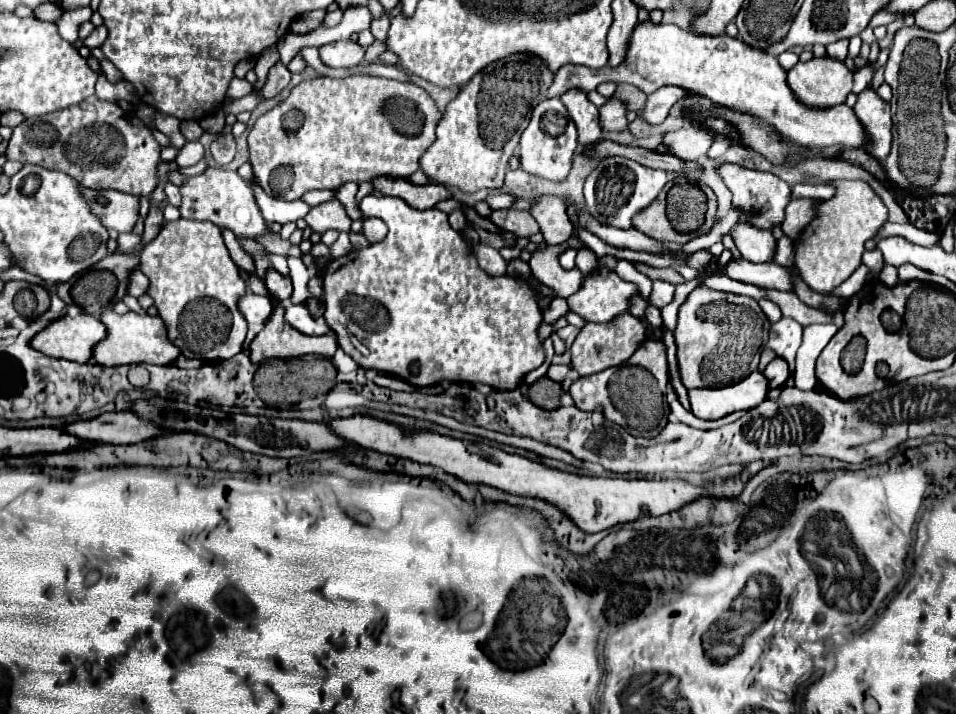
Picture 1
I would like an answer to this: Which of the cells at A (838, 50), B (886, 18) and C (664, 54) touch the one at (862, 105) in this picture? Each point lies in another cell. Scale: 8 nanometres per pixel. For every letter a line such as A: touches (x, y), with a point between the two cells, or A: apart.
A: apart
B: apart
C: touches (862, 124)

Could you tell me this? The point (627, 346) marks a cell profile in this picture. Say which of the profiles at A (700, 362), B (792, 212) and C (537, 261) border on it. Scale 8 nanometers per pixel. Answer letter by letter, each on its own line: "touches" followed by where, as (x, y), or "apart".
A: apart
B: apart
C: apart

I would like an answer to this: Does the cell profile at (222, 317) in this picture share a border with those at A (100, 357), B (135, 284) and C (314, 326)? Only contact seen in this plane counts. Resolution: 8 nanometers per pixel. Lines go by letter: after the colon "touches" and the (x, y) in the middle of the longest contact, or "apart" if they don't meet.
A: touches (167, 335)
B: touches (146, 277)
C: apart

